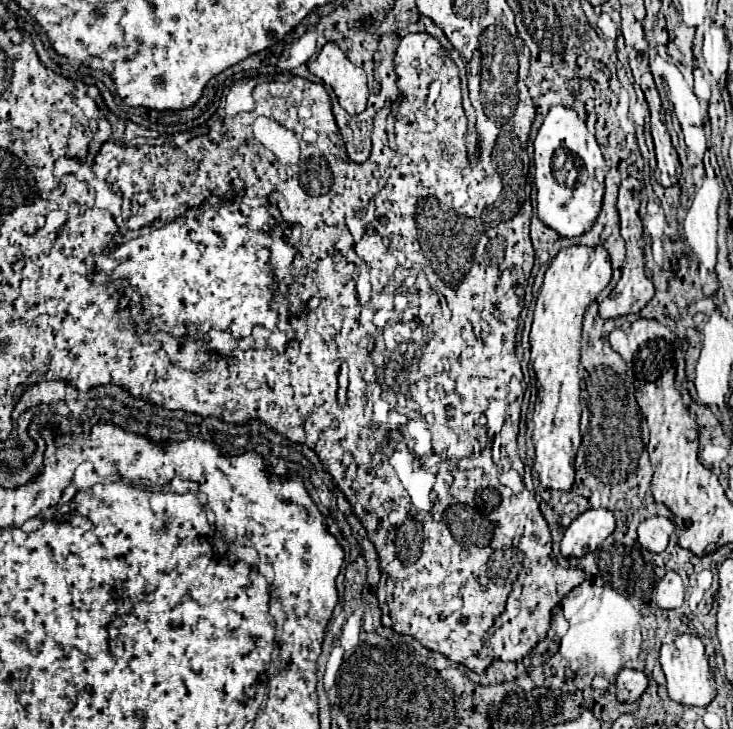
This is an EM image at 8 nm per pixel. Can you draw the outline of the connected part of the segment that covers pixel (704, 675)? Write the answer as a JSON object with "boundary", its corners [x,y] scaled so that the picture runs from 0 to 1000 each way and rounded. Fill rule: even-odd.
{"boundary":[[[932,870],[932,872],[924,872],[918,883],[905,883],[899,908],[910,930],[910,949],[921,963],[940,966],[940,968],[965,968],[975,957],[975,933],[973,933],[973,925],[967,922],[962,886],[951,872]]]}

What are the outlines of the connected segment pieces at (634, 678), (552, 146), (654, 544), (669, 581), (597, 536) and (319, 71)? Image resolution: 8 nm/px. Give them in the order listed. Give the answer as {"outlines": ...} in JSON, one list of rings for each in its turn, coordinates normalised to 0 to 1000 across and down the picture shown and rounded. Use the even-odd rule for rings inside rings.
{"outlines":[[[[850,916],[839,930],[839,944],[844,963],[866,963],[883,947],[883,927],[872,919]]],[[[754,145],[730,189],[730,255],[735,302],[768,326],[804,318],[820,291],[828,225],[812,187],[790,165],[787,154]]],[[[888,708],[872,719],[872,746],[885,757],[905,757],[921,727],[921,719],[905,708]]],[[[910,785],[894,809],[896,831],[907,837],[926,834],[932,829],[932,820],[935,820],[935,801],[929,790],[924,785]]],[[[801,700],[774,724],[765,741],[765,760],[771,765],[793,765],[809,757],[836,727],[839,711],[831,700]]],[[[446,58],[422,88],[422,99],[454,121],[462,143],[476,156],[486,158],[498,151],[503,134],[498,96],[476,85],[460,60]]]]}

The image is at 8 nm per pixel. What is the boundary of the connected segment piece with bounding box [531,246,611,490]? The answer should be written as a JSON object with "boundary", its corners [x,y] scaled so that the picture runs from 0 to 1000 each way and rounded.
{"boundary":[[[776,337],[754,354],[733,406],[724,450],[724,497],[733,516],[733,554],[727,562],[727,609],[733,626],[727,642],[741,669],[776,672],[784,661],[784,623],[793,612],[793,519],[787,510],[793,442],[801,420],[831,387],[834,357],[823,337]]]}

